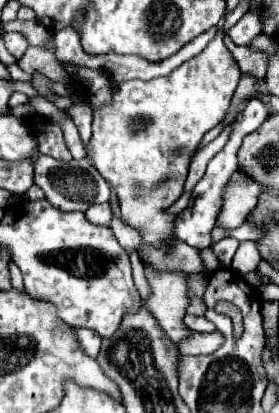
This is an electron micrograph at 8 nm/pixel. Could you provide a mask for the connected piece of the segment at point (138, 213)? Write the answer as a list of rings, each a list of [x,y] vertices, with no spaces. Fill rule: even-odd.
[[[218,32],[218,36],[198,56],[190,58],[168,76],[158,76],[148,82],[144,80],[120,82],[112,90],[112,104],[94,110],[92,140],[90,140],[92,164],[102,174],[102,178],[106,178],[116,188],[116,194],[120,198],[122,218],[126,224],[142,232],[142,242],[164,246],[174,238],[172,232],[174,214],[168,214],[166,208],[182,194],[182,184],[186,180],[194,148],[210,128],[214,128],[218,122],[224,120],[230,98],[238,86],[238,80],[240,80],[240,68],[232,52],[224,46],[222,32]],[[162,178],[166,180],[164,184],[160,184]]]

